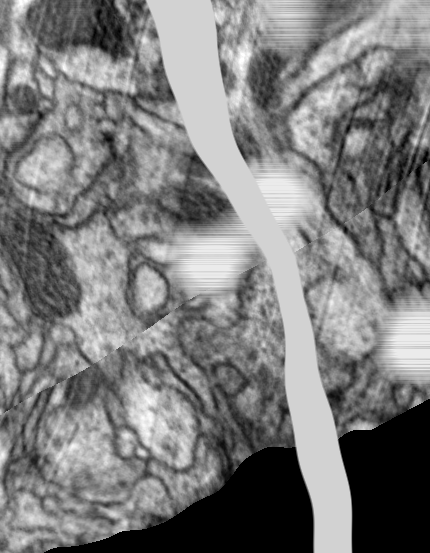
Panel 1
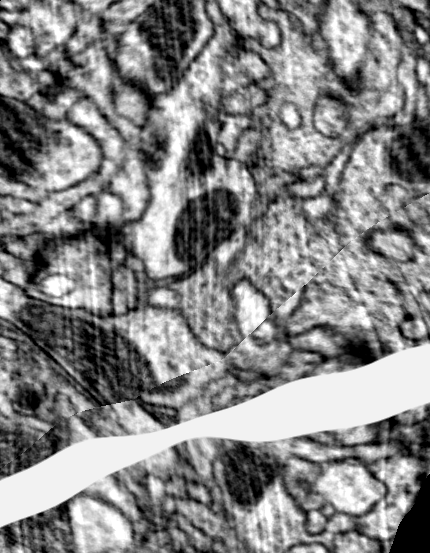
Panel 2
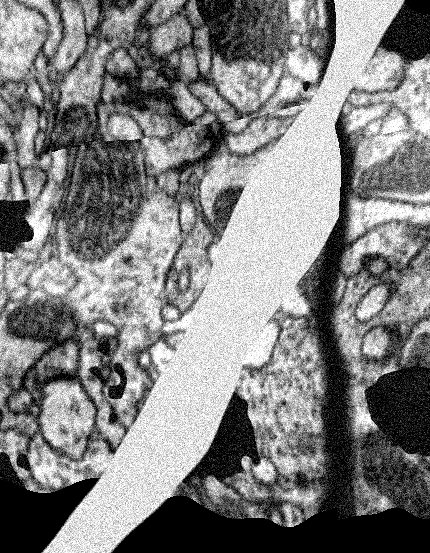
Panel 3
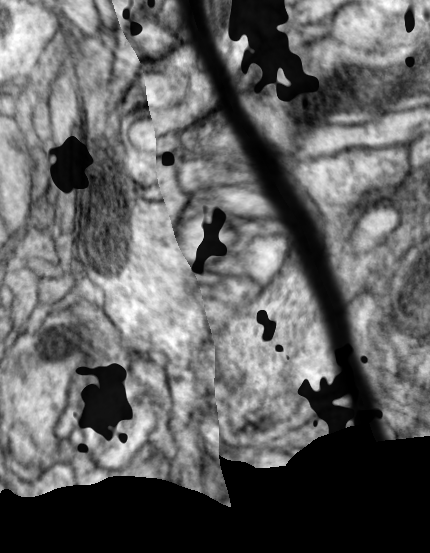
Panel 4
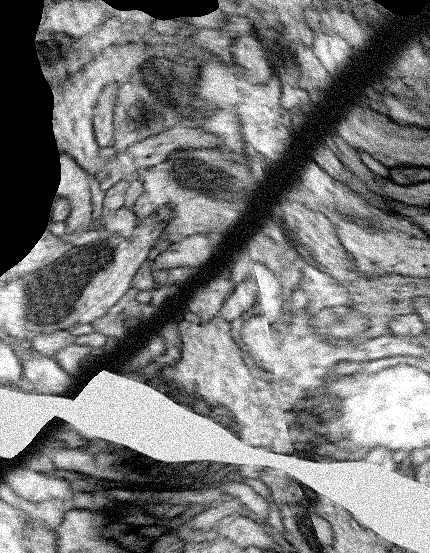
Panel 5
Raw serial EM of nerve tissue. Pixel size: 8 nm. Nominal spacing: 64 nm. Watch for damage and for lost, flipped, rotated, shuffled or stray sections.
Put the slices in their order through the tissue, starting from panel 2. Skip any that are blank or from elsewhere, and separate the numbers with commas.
2, 3, 4, 1, 5

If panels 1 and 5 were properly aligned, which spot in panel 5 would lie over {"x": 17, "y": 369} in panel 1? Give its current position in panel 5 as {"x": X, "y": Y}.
{"x": 262, "y": 526}

